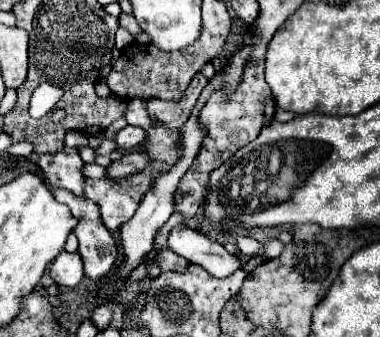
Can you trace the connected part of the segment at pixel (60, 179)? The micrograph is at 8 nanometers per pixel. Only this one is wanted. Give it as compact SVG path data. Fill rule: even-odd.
M64 148L58 154L30 154L30 162L34 162L48 182L58 188L66 188L76 196L84 196L84 176L82 176L82 158L78 156L78 148Z

